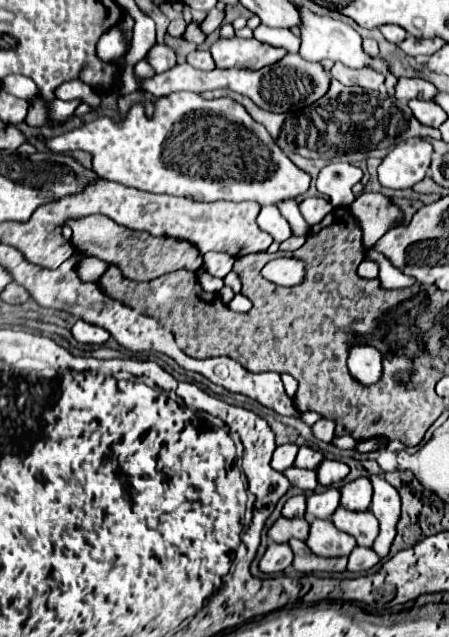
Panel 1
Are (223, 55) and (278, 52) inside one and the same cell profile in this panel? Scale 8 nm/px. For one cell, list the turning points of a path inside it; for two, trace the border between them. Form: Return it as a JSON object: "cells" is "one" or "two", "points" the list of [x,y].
{"cells":"one","points":[[259,55]]}

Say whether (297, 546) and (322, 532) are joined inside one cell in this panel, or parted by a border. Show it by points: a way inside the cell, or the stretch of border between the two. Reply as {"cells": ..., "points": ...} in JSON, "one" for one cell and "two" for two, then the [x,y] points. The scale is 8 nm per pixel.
{"cells":"two","points":[[306,542],[307,548],[310,548],[316,555],[321,555],[322,557],[329,558],[348,558]]}

